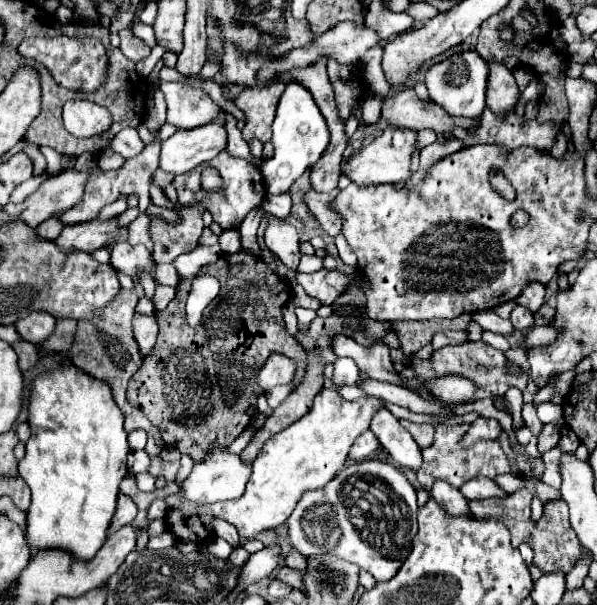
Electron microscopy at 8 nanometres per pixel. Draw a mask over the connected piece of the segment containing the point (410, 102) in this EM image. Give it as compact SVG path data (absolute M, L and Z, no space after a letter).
M408 87L394 93L390 101L384 101L382 117L390 119L400 127L408 127L414 131L434 129L436 133L444 133L444 135L450 135L450 131L456 125L464 129L474 129L474 123L470 119L448 115L440 105L420 101L414 89L408 89Z

